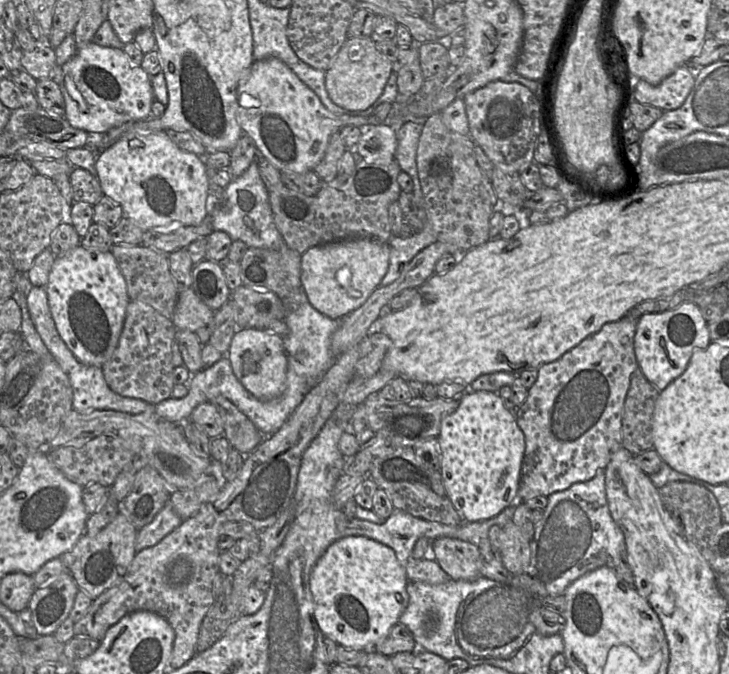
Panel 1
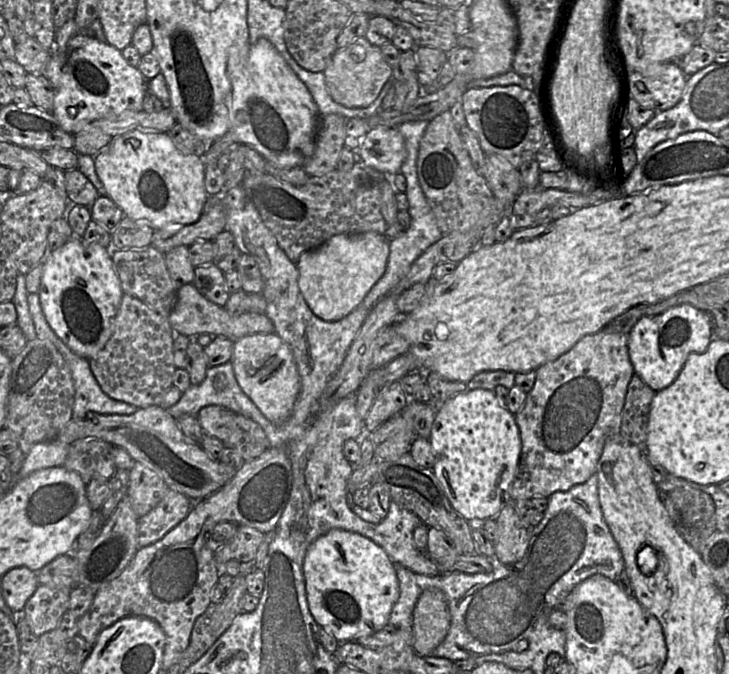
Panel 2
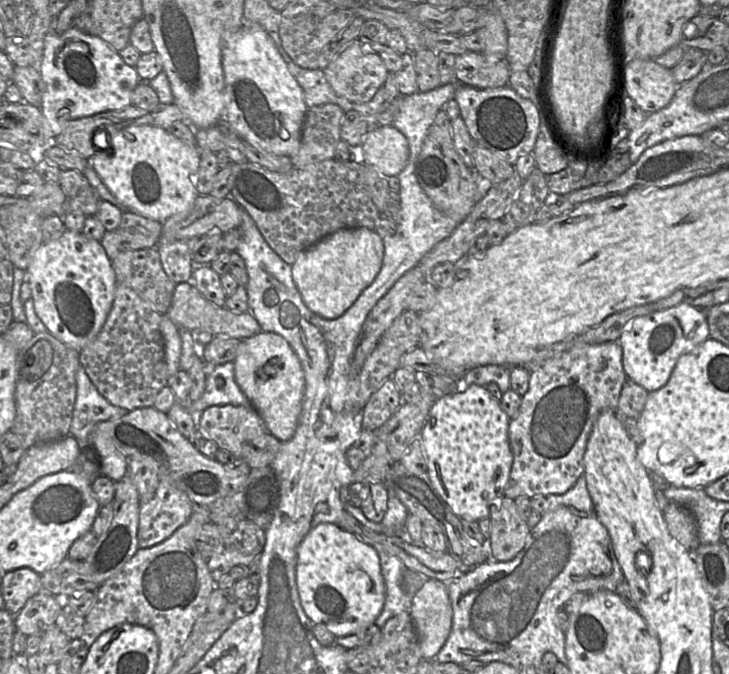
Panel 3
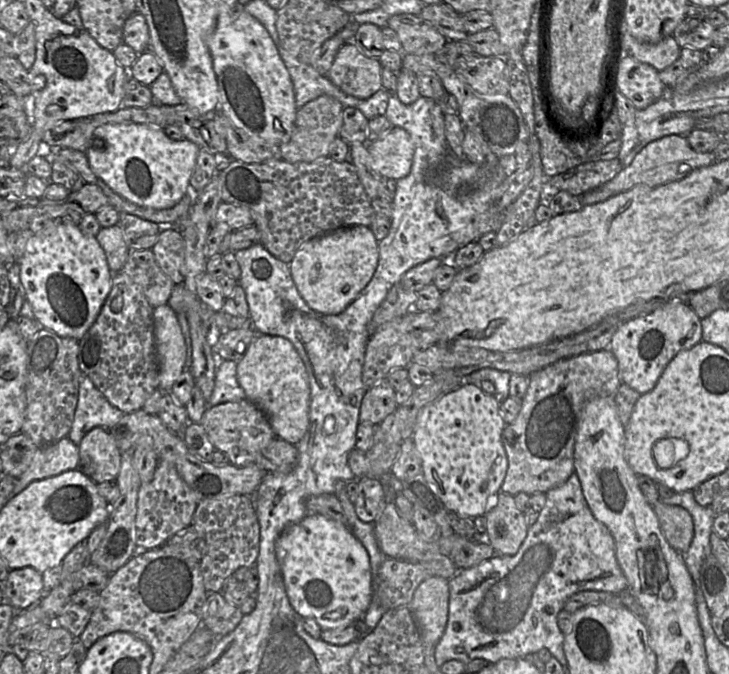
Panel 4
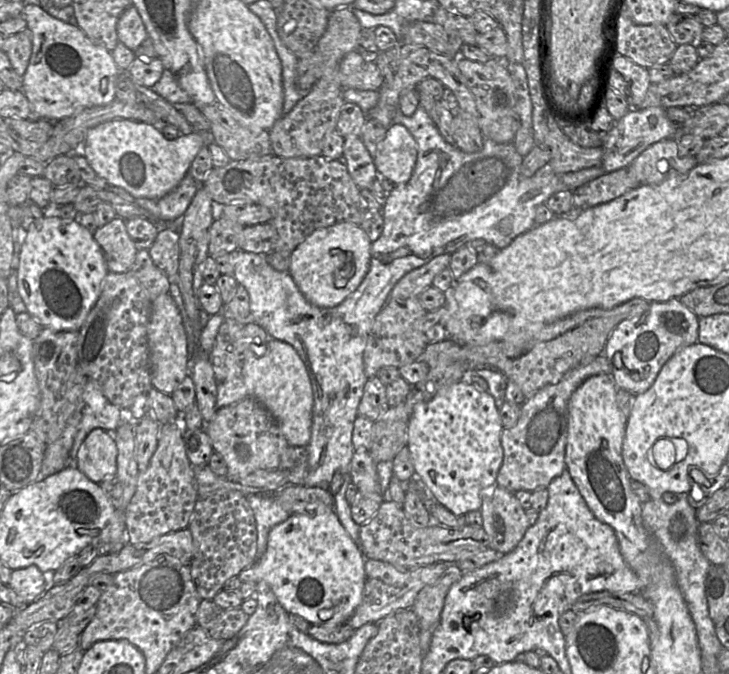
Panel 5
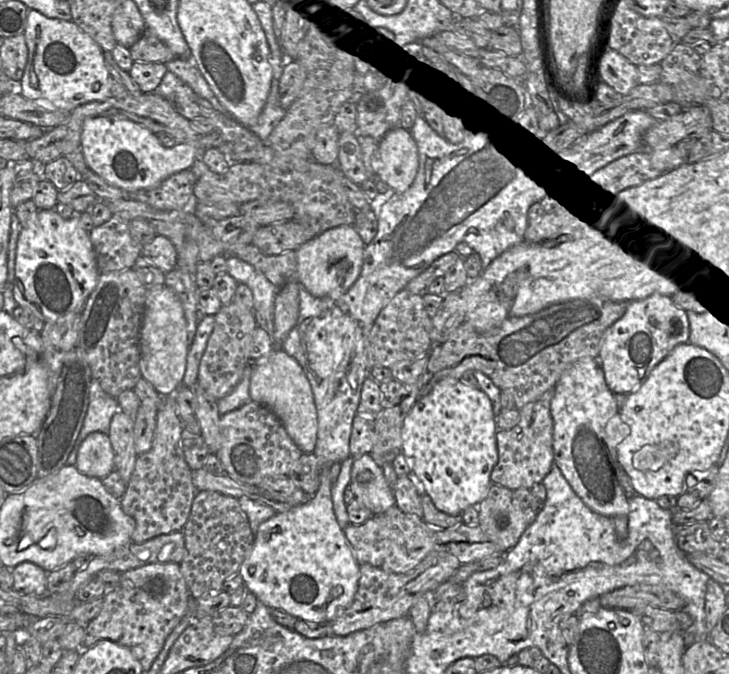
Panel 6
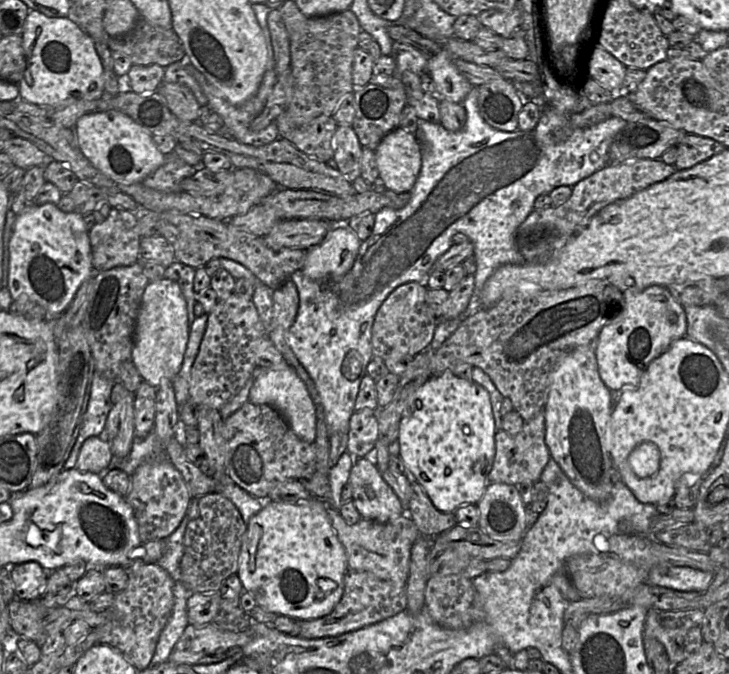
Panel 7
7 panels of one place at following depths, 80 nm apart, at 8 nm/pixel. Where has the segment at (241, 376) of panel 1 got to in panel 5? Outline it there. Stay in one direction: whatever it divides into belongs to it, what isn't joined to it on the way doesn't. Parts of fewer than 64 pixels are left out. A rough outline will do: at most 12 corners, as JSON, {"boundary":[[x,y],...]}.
{"boundary":[[270,338],[244,361],[248,396],[306,447],[313,422],[308,369]]}

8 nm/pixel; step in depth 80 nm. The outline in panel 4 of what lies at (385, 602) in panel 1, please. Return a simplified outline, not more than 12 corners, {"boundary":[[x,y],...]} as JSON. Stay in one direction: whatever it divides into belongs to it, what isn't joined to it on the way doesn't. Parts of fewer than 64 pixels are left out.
{"boundary":[[308,514],[280,534],[289,602],[322,630],[364,616],[370,558]]}

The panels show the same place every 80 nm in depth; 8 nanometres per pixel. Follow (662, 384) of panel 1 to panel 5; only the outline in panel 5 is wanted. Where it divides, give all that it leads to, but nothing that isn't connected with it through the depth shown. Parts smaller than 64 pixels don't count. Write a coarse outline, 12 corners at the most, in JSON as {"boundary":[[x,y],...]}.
{"boundary":[[679,298],[621,321],[603,351],[617,389],[647,391],[698,343]]}

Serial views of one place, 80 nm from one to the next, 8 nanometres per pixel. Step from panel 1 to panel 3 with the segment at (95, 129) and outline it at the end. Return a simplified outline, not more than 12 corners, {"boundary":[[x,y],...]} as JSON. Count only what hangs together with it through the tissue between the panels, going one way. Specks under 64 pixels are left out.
{"boundary":[[75,27],[47,33],[44,145],[73,120],[131,105],[141,82]]}

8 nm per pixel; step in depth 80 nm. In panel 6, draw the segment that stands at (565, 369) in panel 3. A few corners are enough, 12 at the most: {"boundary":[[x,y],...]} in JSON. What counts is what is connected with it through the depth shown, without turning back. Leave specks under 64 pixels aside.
{"boundary":[[554,390],[496,433],[491,482],[531,489],[554,464]]}

